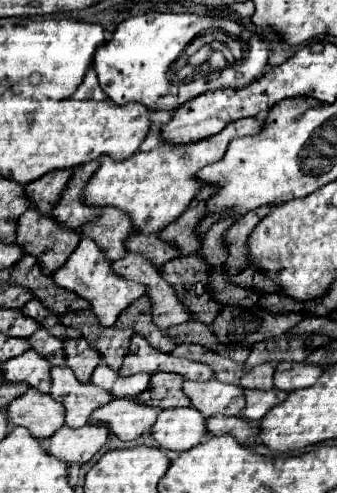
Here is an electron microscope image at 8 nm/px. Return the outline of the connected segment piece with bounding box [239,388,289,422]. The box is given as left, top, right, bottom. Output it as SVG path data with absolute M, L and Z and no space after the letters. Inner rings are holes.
M245 390L245 408L243 412L239 414L241 418L245 420L251 420L251 422L257 422L261 420L273 406L285 402L289 394L287 392L281 392L281 390Z

